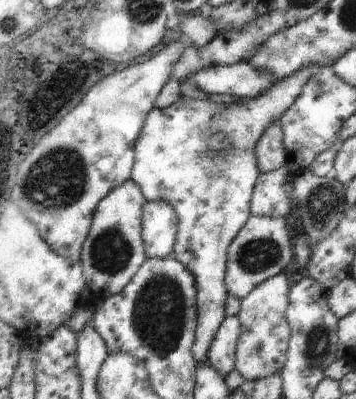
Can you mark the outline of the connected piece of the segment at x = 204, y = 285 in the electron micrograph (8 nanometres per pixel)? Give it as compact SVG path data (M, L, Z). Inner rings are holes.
M313 64L305 70L299 70L295 74L282 78L281 82L261 92L259 96L233 103L215 102L209 98L197 100L182 96L175 104L167 108L153 107L145 117L139 138L135 141L134 163L130 179L137 183L147 200L167 202L179 220L178 233L171 256L189 270L195 281L197 328L191 354L195 358L196 368L208 363L207 351L221 322L227 316L224 307L228 295L225 284L226 254L233 239L251 215L253 187L260 173L255 157L257 140L265 134L265 130L271 124L280 120L285 110L289 110L289 106L293 106L305 82L309 82L317 74L321 74L320 68L317 64Z

